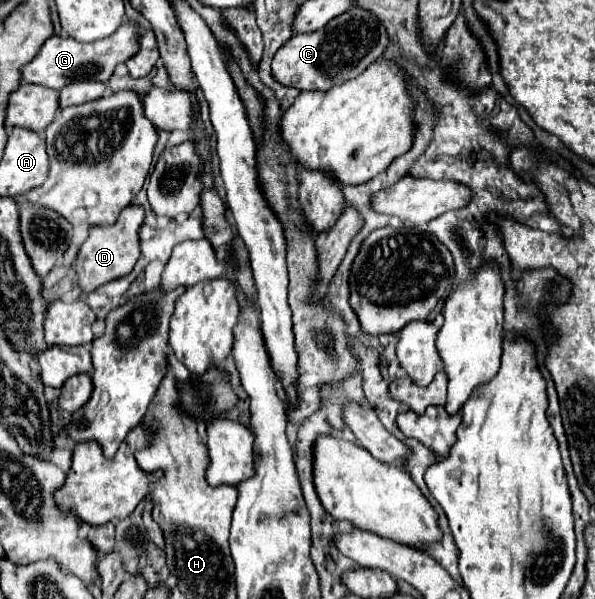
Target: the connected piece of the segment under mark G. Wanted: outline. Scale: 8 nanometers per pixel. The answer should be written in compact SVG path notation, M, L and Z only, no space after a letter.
M123 21L121 27L113 35L93 41L93 43L79 43L73 37L53 35L43 43L43 47L39 49L35 59L23 67L23 81L35 83L41 87L51 87L57 91L63 89L67 83L83 81L83 79L105 83L105 81L109 81L109 77L113 75L113 69L119 63L125 63L129 57L133 57L133 53L137 53L137 49L139 49L137 33L139 33L137 23Z

